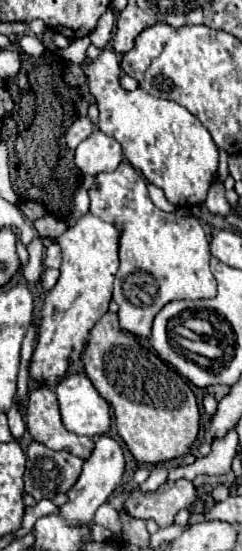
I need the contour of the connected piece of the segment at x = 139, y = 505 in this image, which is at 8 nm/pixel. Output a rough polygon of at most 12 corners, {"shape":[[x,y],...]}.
{"shape":[[192,480],[162,484],[156,492],[132,492],[130,516],[170,526],[190,508],[198,490]]}

